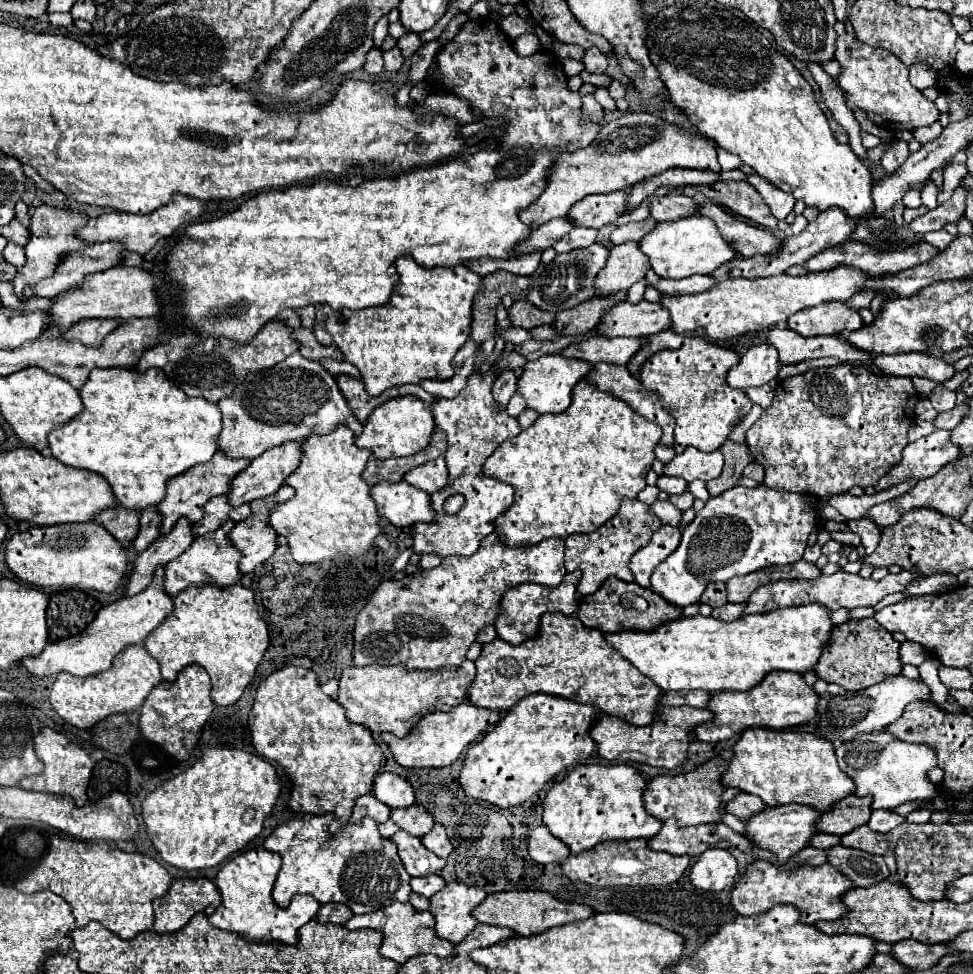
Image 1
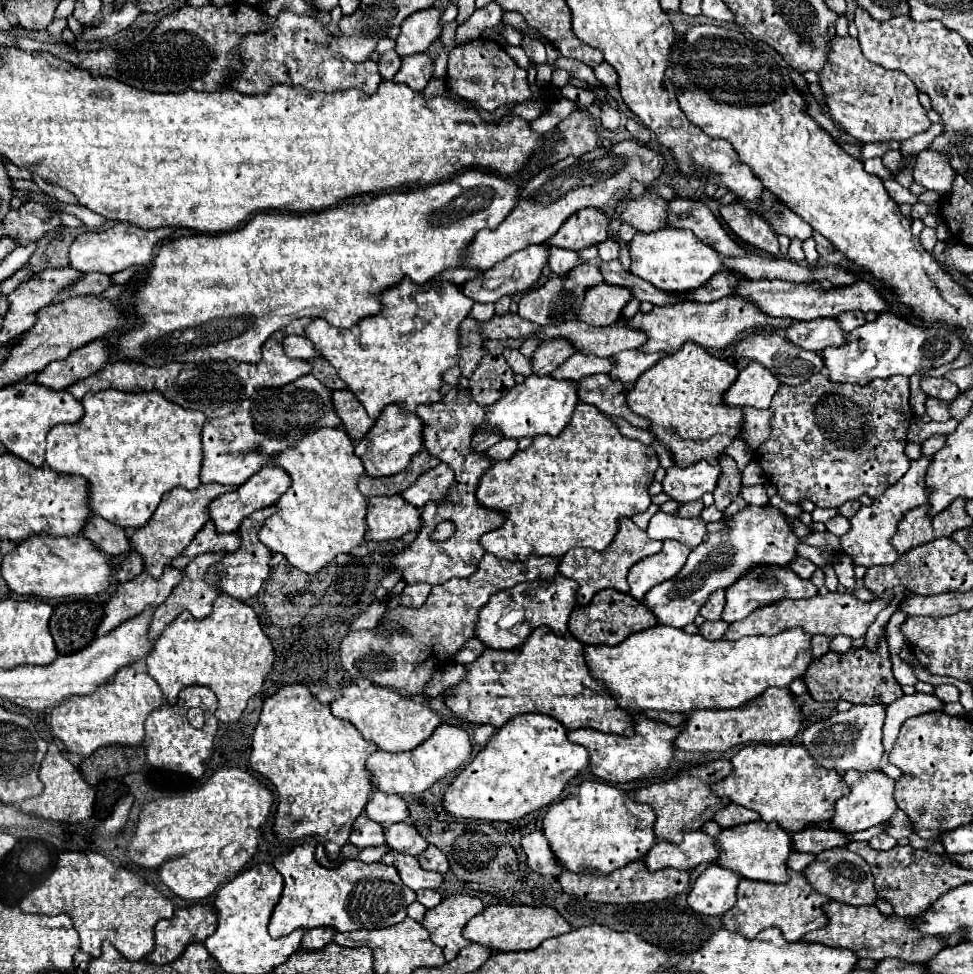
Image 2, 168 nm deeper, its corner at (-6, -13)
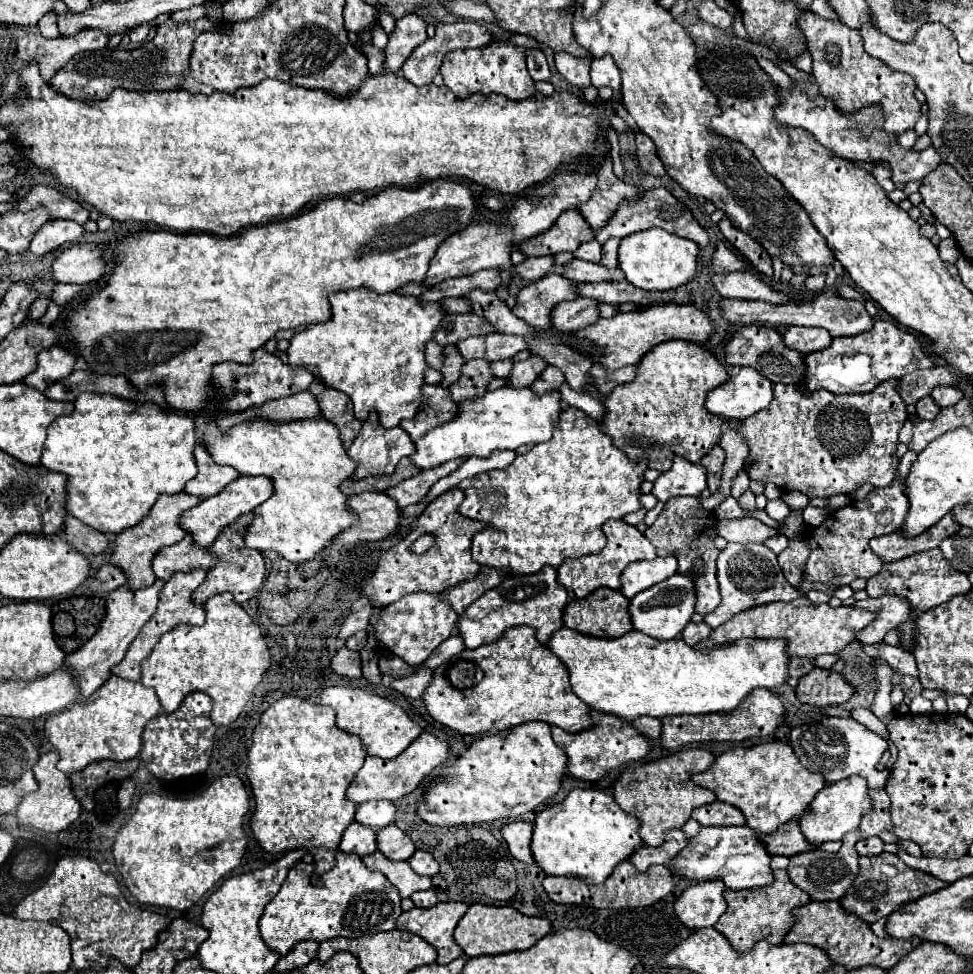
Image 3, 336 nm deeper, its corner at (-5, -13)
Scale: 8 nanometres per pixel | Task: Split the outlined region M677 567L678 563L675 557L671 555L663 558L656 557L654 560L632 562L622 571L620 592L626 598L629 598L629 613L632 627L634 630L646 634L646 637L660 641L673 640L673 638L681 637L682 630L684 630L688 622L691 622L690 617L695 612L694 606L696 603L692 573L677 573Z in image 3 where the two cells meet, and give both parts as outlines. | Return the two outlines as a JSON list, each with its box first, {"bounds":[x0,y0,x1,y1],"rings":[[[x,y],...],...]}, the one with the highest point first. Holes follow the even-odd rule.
[{"bounds":[620,556,678,598],"rings":[[[674,556],[663,558],[656,557],[654,560],[641,560],[630,563],[622,571],[620,577],[620,592],[626,598],[634,598],[636,594],[668,580],[677,573],[678,563]]]},{"bounds":[629,573,696,641],"rings":[[[676,573],[668,580],[655,584],[651,588],[636,594],[634,598],[629,599],[629,613],[632,620],[632,627],[638,632],[643,632],[646,637],[665,641],[681,637],[682,630],[690,621],[694,614],[696,603],[696,594],[692,573]]]}]

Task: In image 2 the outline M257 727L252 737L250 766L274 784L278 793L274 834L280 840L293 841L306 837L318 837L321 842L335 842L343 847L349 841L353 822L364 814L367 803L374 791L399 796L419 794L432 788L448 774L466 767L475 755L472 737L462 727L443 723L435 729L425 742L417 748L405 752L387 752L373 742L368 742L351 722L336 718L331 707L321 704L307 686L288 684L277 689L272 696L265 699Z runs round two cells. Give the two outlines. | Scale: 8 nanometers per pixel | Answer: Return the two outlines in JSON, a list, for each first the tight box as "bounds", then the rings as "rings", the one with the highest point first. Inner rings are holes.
[{"bounds":[250,684,380,847],"rings":[[[288,684],[277,689],[265,699],[257,727],[252,737],[250,766],[274,784],[278,793],[274,834],[280,840],[293,841],[306,837],[318,837],[321,842],[335,842],[343,847],[349,841],[353,822],[364,814],[367,803],[374,793],[372,774],[367,769],[367,759],[380,750],[368,742],[351,722],[336,718],[331,707],[321,704],[307,686]]]},{"bounds":[367,723,475,796],"rings":[[[443,723],[435,729],[425,742],[417,748],[405,752],[387,752],[377,750],[367,759],[367,769],[372,774],[374,789],[387,794],[399,796],[406,794],[419,794],[432,788],[436,782],[440,782],[448,774],[457,769],[466,767],[466,764],[475,755],[472,737],[462,727]]]}]

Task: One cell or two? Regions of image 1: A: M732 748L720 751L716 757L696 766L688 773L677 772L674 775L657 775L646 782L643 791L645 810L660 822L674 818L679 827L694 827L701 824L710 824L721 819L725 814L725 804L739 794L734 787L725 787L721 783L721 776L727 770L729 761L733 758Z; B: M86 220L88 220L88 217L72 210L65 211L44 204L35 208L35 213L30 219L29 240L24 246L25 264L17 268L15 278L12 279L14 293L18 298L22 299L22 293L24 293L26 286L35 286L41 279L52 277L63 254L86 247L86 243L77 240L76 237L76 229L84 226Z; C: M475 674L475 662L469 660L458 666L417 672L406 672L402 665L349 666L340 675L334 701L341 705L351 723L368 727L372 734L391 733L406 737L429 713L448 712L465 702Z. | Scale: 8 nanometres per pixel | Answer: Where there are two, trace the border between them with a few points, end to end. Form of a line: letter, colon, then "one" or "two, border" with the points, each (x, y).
A: one
B: one
C: one

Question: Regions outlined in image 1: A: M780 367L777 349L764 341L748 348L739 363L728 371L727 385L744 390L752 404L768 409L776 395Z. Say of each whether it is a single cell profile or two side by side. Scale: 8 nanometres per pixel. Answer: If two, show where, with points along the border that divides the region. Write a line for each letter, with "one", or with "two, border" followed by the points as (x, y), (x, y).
A: two, border (775, 379), (772, 378), (759, 387), (750, 387), (744, 390)

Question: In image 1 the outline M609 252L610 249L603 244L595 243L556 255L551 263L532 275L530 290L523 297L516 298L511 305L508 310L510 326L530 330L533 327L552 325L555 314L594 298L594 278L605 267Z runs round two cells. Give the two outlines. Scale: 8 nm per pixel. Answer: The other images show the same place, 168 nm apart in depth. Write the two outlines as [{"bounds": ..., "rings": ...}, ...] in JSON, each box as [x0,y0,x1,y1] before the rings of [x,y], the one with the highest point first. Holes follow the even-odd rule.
[{"bounds":[523,243,610,314],"rings":[[[595,243],[589,247],[574,249],[570,253],[556,255],[551,263],[532,275],[530,290],[523,297],[543,312],[554,314],[594,298],[594,278],[605,267],[609,252],[610,249],[603,244]]]},{"bounds":[508,297,555,330],"rings":[[[524,297],[515,299],[515,302],[508,310],[508,317],[510,326],[522,327],[526,330],[533,329],[533,327],[552,325],[553,321],[555,321],[554,313],[543,312],[542,309],[532,305]]]}]

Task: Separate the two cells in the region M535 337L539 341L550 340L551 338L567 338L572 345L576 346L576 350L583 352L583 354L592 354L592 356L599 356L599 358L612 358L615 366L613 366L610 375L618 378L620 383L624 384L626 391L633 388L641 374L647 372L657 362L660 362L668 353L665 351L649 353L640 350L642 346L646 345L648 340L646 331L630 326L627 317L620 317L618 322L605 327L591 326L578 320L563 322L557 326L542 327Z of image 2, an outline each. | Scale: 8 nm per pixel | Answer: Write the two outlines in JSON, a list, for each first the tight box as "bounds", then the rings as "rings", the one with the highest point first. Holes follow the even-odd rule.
[{"bounds":[535,317,648,358],"rings":[[[620,317],[618,322],[605,327],[591,326],[578,320],[563,322],[542,327],[535,337],[539,341],[567,338],[576,350],[599,358],[612,358],[622,351],[641,349],[648,340],[646,331],[630,326],[627,317]]]},{"bounds":[610,349,667,391],"rings":[[[640,349],[619,352],[612,356],[615,366],[613,366],[610,375],[618,378],[628,391],[633,388],[641,374],[660,362],[663,357],[667,356],[667,353],[665,351],[649,353]]]}]

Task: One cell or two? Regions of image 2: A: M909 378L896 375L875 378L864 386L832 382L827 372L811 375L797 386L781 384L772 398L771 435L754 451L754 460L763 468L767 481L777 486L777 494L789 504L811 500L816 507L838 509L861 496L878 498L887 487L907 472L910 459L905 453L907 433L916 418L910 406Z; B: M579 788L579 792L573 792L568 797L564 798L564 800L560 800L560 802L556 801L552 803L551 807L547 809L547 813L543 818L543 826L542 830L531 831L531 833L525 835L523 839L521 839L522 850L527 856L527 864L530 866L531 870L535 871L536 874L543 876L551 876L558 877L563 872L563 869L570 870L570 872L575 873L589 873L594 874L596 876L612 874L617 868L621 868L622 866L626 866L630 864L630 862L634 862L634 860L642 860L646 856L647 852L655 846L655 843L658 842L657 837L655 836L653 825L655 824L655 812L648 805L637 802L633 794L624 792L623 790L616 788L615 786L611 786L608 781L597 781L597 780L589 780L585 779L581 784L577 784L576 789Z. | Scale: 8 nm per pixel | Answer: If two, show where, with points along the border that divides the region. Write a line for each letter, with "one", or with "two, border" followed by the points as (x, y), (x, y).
A: one
B: two, border (542, 830), (548, 846), (564, 868)

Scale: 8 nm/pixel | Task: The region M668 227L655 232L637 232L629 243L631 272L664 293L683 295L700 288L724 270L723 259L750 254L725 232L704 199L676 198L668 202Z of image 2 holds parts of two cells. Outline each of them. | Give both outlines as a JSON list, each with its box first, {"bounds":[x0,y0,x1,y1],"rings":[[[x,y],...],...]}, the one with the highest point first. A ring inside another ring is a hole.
[{"bounds":[667,198,750,258],"rings":[[[676,198],[668,202],[669,216],[667,224],[672,228],[689,229],[695,233],[699,241],[711,246],[722,258],[737,258],[750,254],[744,246],[737,244],[733,238],[725,232],[725,228],[715,218],[704,199],[692,200]]]},{"bounds":[628,226,724,295],"rings":[[[668,226],[650,233],[637,232],[628,247],[632,274],[664,293],[683,295],[707,284],[715,274],[724,270],[724,258],[711,246],[699,241],[689,229]]]}]

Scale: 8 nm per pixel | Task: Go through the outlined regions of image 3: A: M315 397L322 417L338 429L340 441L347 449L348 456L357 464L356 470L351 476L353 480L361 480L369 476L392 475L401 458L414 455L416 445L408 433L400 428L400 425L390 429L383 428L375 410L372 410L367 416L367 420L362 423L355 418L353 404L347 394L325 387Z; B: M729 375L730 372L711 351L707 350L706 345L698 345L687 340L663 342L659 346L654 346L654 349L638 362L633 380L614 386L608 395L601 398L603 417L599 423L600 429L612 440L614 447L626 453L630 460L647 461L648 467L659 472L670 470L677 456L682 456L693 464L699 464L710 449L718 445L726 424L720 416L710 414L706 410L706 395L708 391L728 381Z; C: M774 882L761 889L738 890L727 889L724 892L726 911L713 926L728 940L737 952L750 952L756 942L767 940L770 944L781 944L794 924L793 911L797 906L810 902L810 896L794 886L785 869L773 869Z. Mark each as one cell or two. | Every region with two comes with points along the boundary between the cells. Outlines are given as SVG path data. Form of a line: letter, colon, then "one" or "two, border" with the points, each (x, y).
A: two, border (363, 423), (355, 436), (347, 449)
B: one
C: one

